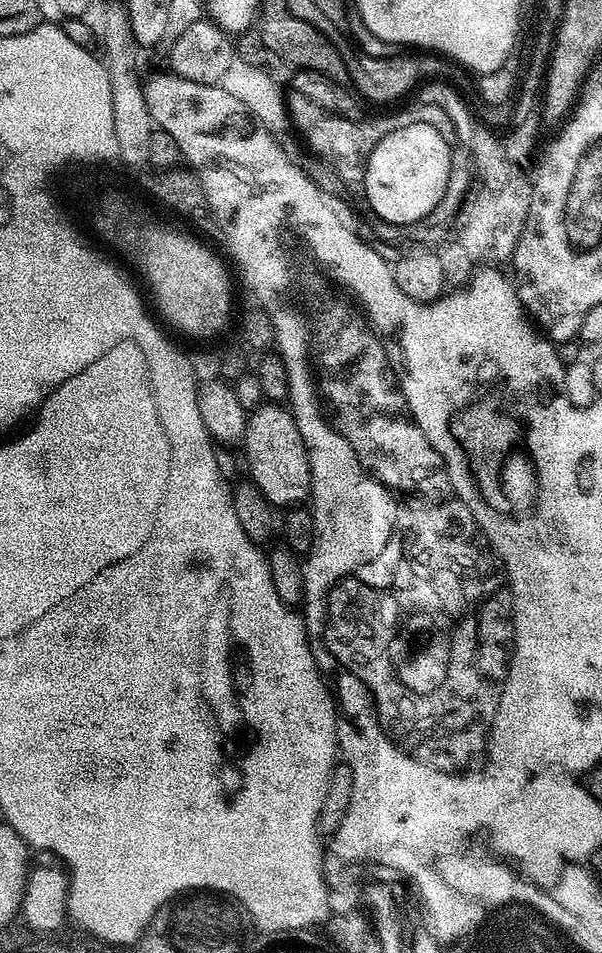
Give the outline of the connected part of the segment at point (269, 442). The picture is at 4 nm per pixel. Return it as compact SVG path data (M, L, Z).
M264 402L260 407L251 409L247 413L248 421L242 447L244 456L248 459L248 472L252 483L258 486L260 493L269 502L277 506L296 506L309 499L312 490L312 475L308 461L308 447L302 442L302 434L294 422L291 411L276 402Z

